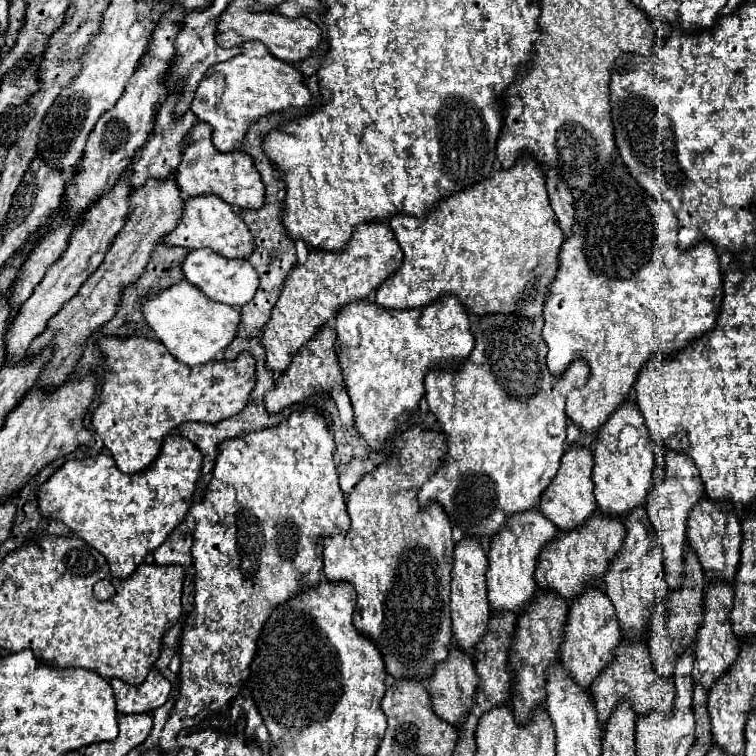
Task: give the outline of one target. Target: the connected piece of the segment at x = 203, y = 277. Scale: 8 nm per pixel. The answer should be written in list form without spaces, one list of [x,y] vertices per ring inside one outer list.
[[[210,249],[190,251],[182,261],[182,273],[184,273],[184,279],[194,287],[198,287],[208,299],[216,303],[234,305],[234,307],[246,305],[258,289],[258,273],[248,263],[248,259],[226,259],[212,253]]]

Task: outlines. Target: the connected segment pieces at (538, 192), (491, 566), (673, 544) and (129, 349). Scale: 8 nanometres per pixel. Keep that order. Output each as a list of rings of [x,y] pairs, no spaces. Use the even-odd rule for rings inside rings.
[[[522,153],[510,169],[500,169],[476,185],[444,197],[424,217],[394,215],[390,229],[404,251],[404,259],[396,275],[388,277],[384,285],[376,289],[376,303],[380,307],[414,309],[430,305],[444,293],[454,293],[464,307],[476,315],[516,313],[540,321],[548,285],[558,271],[558,249],[564,233],[556,225],[556,215],[548,201],[542,165],[530,153]]]
[[[528,509],[522,513],[514,513],[508,517],[508,521],[500,527],[500,531],[490,539],[490,551],[488,551],[488,571],[486,571],[486,581],[488,581],[488,601],[492,611],[512,611],[512,613],[522,613],[526,603],[532,599],[536,591],[536,581],[534,581],[534,569],[538,561],[538,553],[542,545],[554,539],[556,535],[556,525],[540,513],[540,509]]]
[[[666,449],[664,465],[658,467],[654,473],[654,487],[648,493],[646,509],[650,515],[650,523],[658,531],[664,547],[664,571],[670,589],[676,589],[680,585],[680,577],[684,569],[684,549],[686,549],[686,521],[688,521],[688,513],[698,505],[702,493],[704,493],[704,485],[700,481],[694,461],[684,453]]]
[[[100,337],[98,349],[104,355],[104,383],[92,426],[112,453],[116,467],[128,475],[146,469],[160,453],[162,439],[184,421],[218,423],[238,415],[256,385],[256,361],[250,353],[234,361],[190,367],[180,365],[160,341],[148,337]]]

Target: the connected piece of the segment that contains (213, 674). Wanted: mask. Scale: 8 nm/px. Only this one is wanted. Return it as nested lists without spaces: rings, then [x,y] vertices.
[[[304,407],[276,427],[222,441],[218,445],[212,479],[200,503],[195,502],[190,509],[196,520],[192,543],[196,601],[180,637],[180,699],[162,729],[160,749],[164,753],[174,749],[176,737],[184,727],[194,727],[206,715],[222,711],[228,701],[240,693],[242,679],[248,677],[248,665],[256,653],[256,637],[260,635],[268,613],[300,593],[302,587],[320,583],[322,559],[316,553],[318,539],[334,535],[350,525],[346,499],[338,485],[338,471],[334,465],[334,435],[326,417]]]

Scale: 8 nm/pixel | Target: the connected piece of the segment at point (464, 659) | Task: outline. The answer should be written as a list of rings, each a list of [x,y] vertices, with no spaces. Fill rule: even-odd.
[[[450,645],[448,657],[442,661],[442,665],[438,663],[432,671],[432,677],[428,681],[428,691],[430,691],[434,713],[442,717],[444,721],[448,721],[450,725],[460,727],[470,703],[474,701],[474,693],[476,693],[476,669],[474,669],[472,657],[460,651],[456,645]]]

